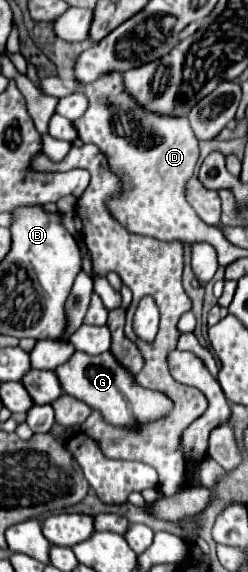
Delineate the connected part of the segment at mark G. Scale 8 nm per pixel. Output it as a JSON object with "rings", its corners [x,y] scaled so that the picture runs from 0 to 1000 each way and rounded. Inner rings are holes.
{"rings":[[[306,614],[258,638],[226,645],[226,656],[258,687],[347,701],[371,715],[403,719],[444,743],[540,747],[556,740],[645,733],[677,726],[677,719],[694,715],[694,701],[669,691],[548,673],[540,659],[492,638],[476,638],[452,617],[411,617],[371,624]]]}

